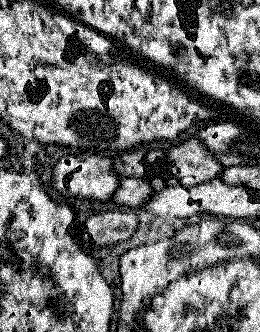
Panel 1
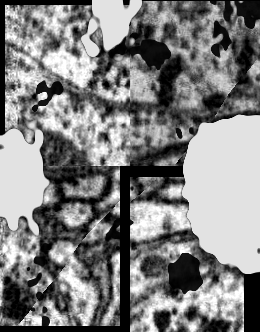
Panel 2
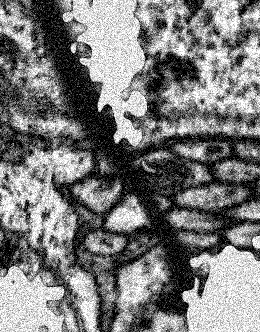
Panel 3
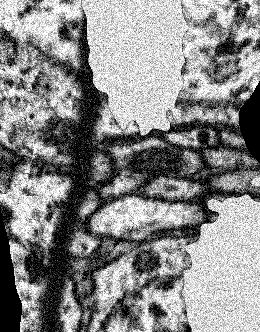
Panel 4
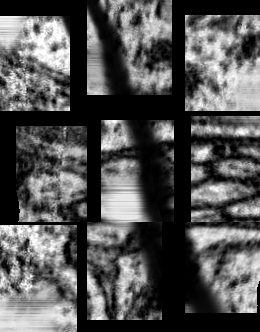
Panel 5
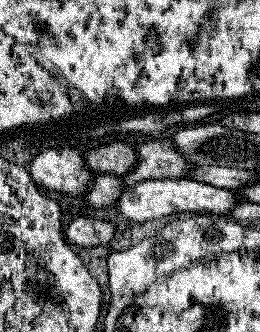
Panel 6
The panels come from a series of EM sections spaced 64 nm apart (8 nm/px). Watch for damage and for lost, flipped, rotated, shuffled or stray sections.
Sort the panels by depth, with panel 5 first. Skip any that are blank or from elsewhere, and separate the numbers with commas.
5, 3, 4, 2, 6, 1

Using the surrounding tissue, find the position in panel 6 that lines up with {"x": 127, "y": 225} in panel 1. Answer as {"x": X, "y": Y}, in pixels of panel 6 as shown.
{"x": 112, "y": 228}

